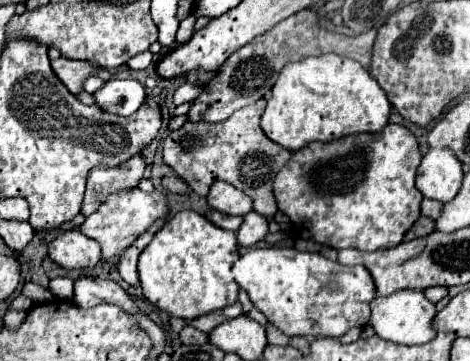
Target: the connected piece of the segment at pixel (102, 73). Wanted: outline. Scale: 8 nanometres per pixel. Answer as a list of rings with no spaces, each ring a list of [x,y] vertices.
[[[56,58],[50,62],[54,74],[60,78],[60,82],[72,92],[78,94],[82,90],[82,82],[92,75],[96,75],[107,81],[112,78],[109,70],[100,68],[90,64],[90,62],[82,62],[82,60],[70,60],[70,58]]]

